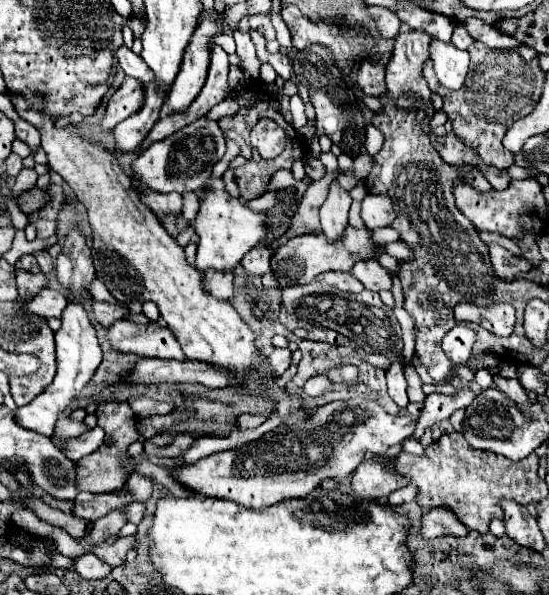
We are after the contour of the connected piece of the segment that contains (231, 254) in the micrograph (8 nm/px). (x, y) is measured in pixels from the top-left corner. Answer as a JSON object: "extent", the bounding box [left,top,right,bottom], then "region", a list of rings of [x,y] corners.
{"extent":[194,177,266,271],"region":[[[210,177],[204,183],[204,197],[200,199],[200,209],[194,219],[194,229],[200,241],[198,253],[196,253],[196,269],[206,271],[206,269],[216,269],[216,271],[232,271],[236,263],[266,235],[266,213],[254,213],[246,209],[238,199],[228,197],[226,185],[222,177],[214,179]]]}

